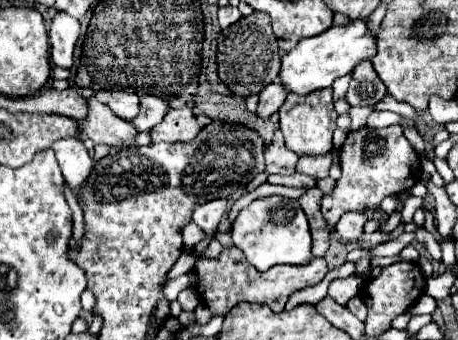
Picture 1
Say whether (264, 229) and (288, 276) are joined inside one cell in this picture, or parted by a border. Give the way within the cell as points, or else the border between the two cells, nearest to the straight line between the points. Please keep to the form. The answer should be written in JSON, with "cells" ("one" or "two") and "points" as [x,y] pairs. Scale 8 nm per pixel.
{"cells":"two","points":[[234,246],[238,247],[245,254],[247,261],[260,272],[268,271],[274,266],[307,266],[314,258]]}

